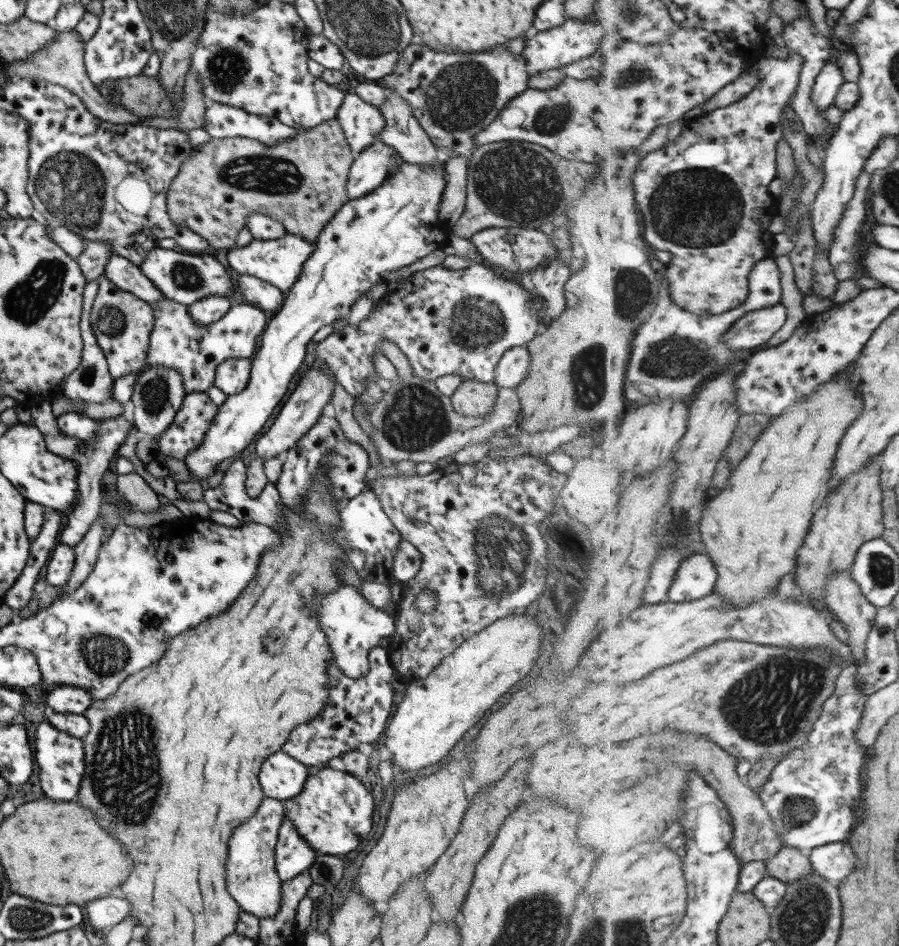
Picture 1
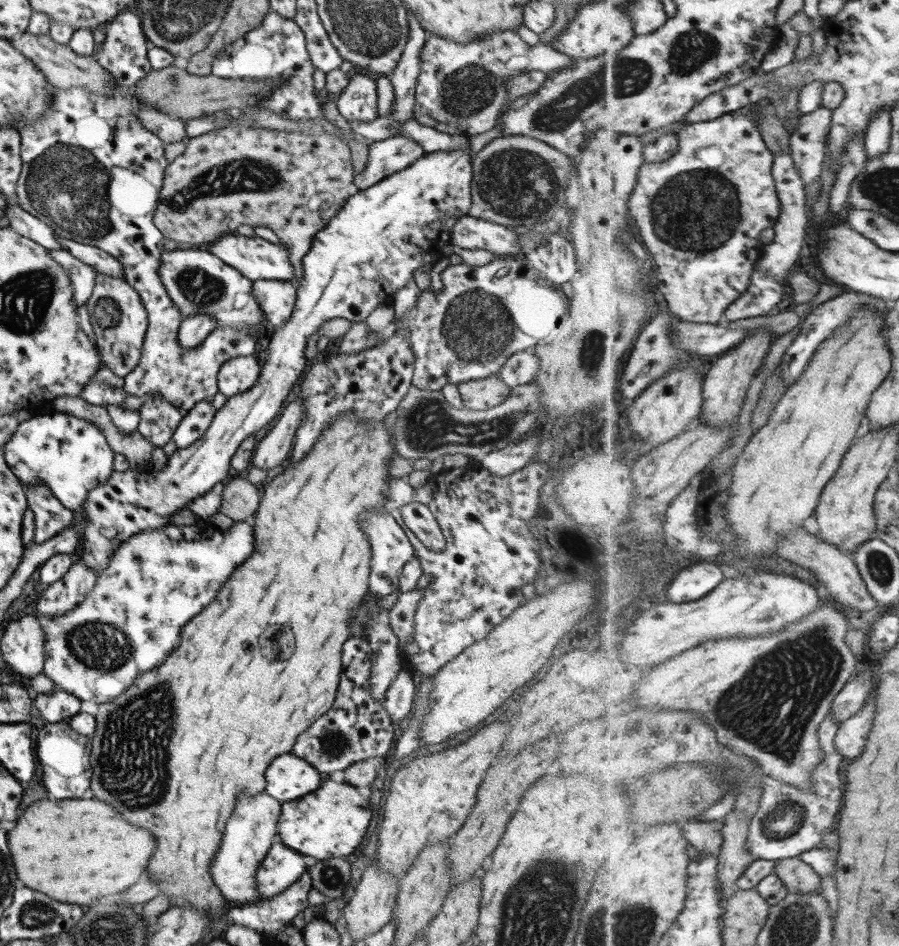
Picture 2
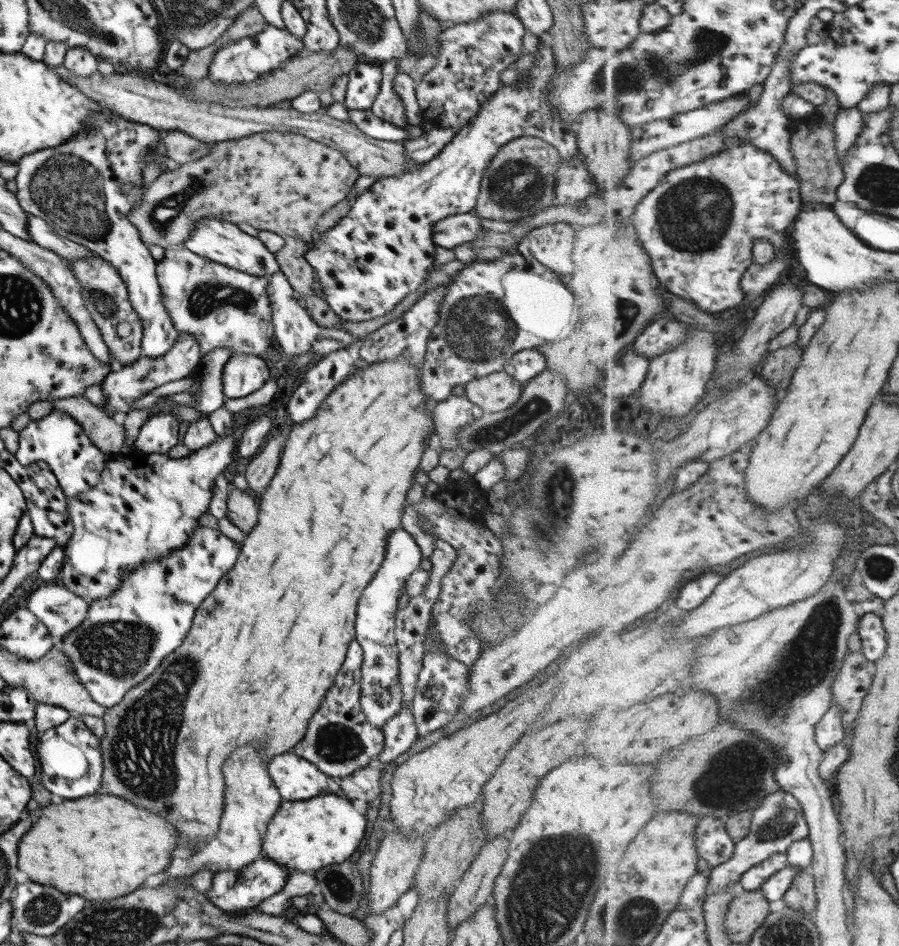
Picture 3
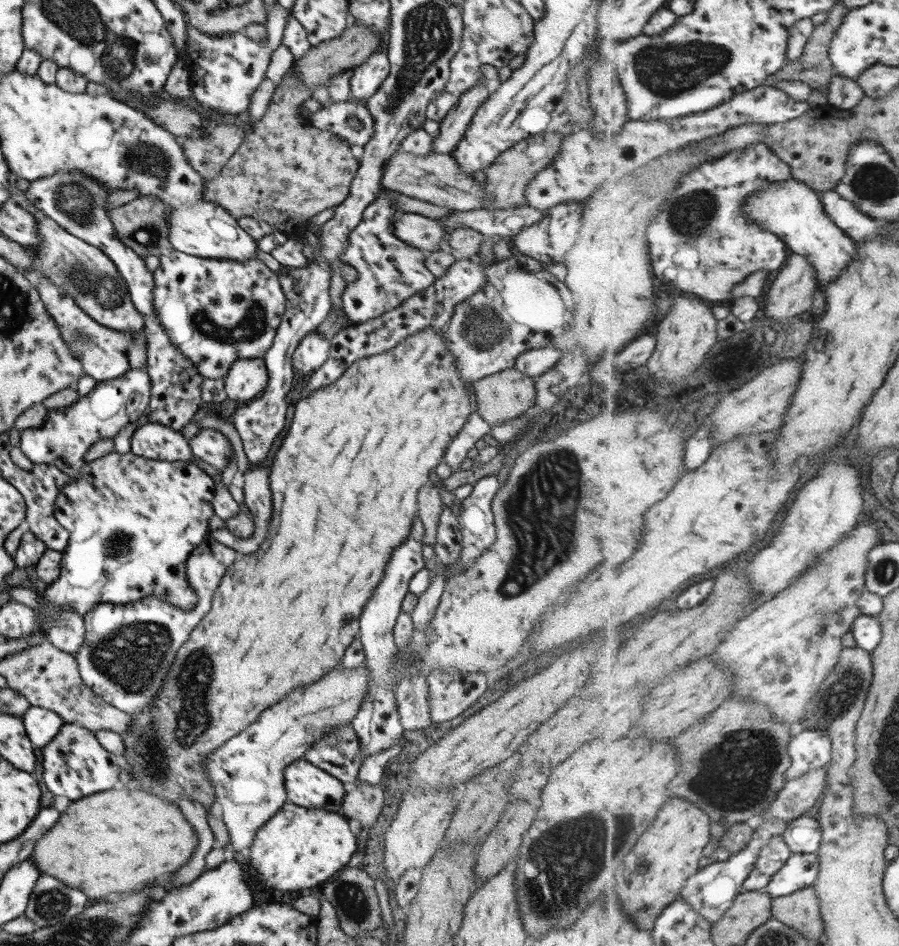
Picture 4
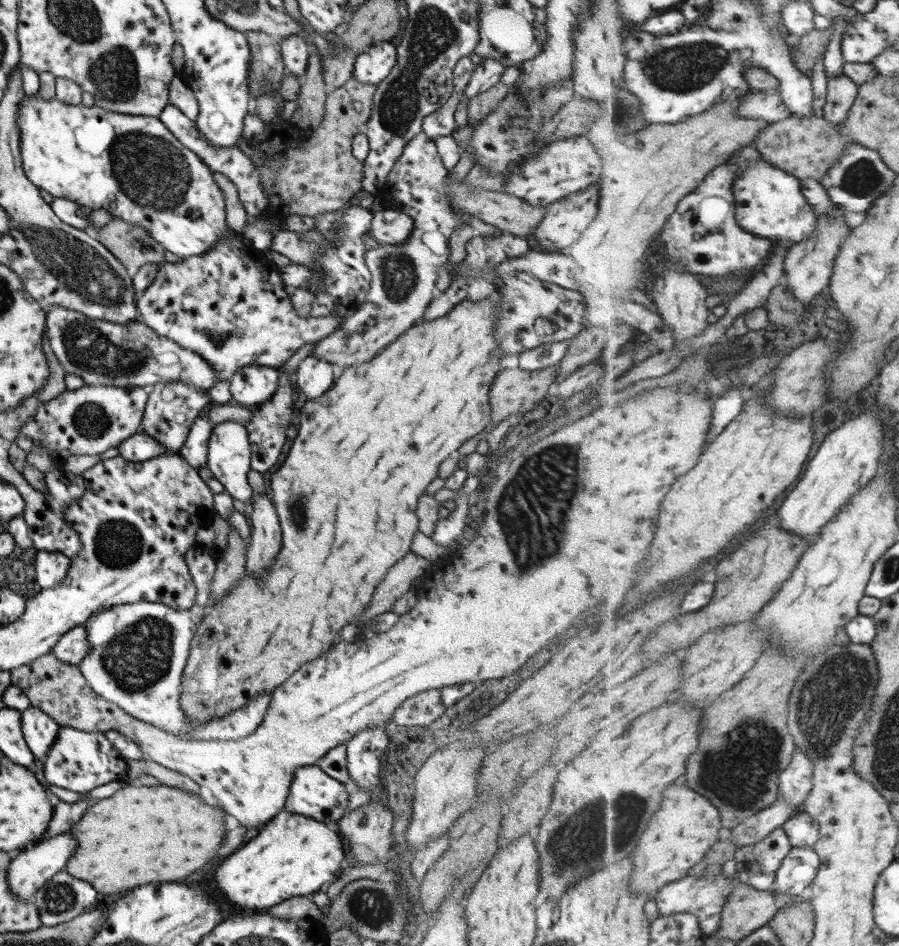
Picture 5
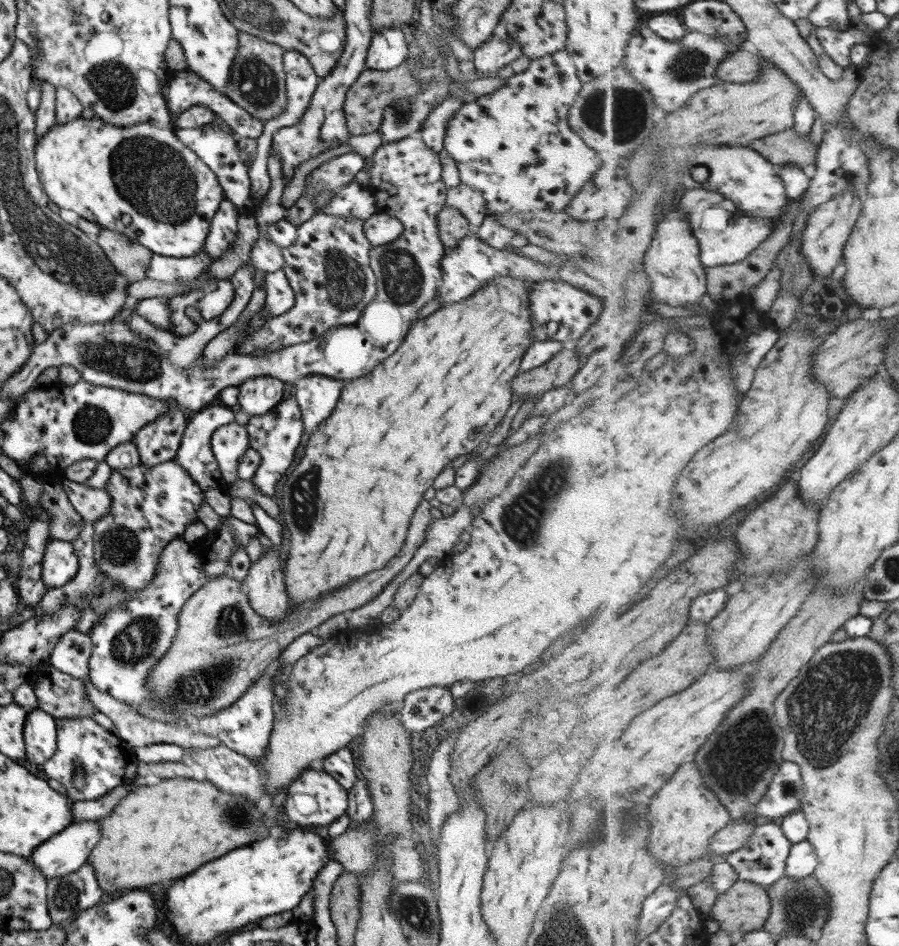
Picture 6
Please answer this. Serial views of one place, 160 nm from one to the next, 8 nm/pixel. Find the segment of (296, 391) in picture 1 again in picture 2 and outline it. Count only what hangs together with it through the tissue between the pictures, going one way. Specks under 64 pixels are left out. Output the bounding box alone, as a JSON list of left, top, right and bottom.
[250,398,305,471]

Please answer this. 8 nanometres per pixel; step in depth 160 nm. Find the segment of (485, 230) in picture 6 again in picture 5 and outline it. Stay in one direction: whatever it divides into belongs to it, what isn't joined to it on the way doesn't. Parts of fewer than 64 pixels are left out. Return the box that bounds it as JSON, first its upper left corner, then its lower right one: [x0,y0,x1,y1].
[419,230,531,322]

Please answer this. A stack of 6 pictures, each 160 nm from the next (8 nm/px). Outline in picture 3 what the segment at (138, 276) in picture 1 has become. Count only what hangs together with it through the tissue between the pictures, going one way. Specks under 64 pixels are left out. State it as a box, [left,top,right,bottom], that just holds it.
[26,213,97,262]

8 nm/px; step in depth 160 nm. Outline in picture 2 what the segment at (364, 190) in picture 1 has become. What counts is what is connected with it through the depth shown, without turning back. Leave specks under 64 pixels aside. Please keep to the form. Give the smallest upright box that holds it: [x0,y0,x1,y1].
[352,135,424,190]

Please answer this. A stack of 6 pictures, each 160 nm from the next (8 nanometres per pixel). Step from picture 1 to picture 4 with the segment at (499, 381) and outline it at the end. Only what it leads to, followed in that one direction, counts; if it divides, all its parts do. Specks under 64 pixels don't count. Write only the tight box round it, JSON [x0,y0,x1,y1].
[513,344,561,378]

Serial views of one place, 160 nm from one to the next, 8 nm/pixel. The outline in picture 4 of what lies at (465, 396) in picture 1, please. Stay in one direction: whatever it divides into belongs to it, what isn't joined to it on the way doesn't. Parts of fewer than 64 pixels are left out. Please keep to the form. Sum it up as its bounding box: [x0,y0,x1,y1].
[472,367,535,427]

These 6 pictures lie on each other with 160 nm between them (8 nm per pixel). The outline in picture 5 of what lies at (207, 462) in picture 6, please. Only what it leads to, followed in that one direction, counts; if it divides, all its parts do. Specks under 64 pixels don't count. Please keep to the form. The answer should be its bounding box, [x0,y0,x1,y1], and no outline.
[178,415,213,468]

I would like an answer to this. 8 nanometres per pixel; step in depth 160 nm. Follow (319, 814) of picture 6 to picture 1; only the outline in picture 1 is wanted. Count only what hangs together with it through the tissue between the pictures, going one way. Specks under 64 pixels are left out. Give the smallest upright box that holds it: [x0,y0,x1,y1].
[257,751,308,801]

